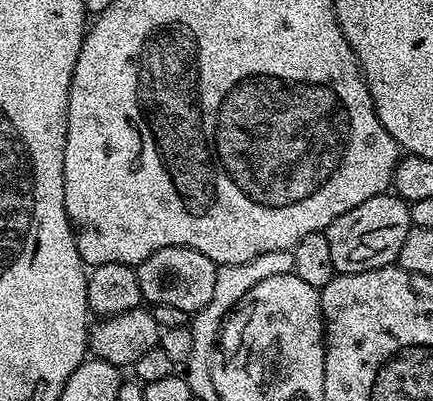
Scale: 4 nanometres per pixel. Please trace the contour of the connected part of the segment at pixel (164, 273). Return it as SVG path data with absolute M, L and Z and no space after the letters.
M165 247L161 251L153 251L153 255L149 255L149 259L142 261L135 269L144 302L152 306L165 303L168 307L178 307L180 311L192 315L211 300L217 273L214 261L189 247Z

